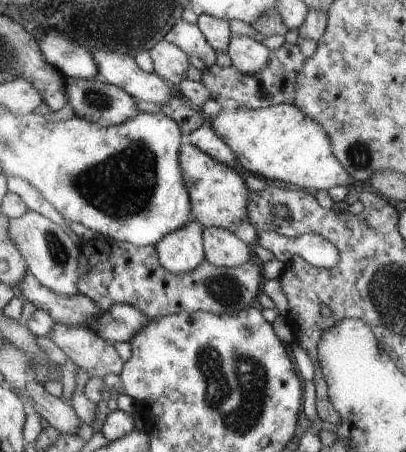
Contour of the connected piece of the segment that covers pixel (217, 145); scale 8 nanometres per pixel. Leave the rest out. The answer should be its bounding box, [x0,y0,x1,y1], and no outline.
[185,125,236,167]

